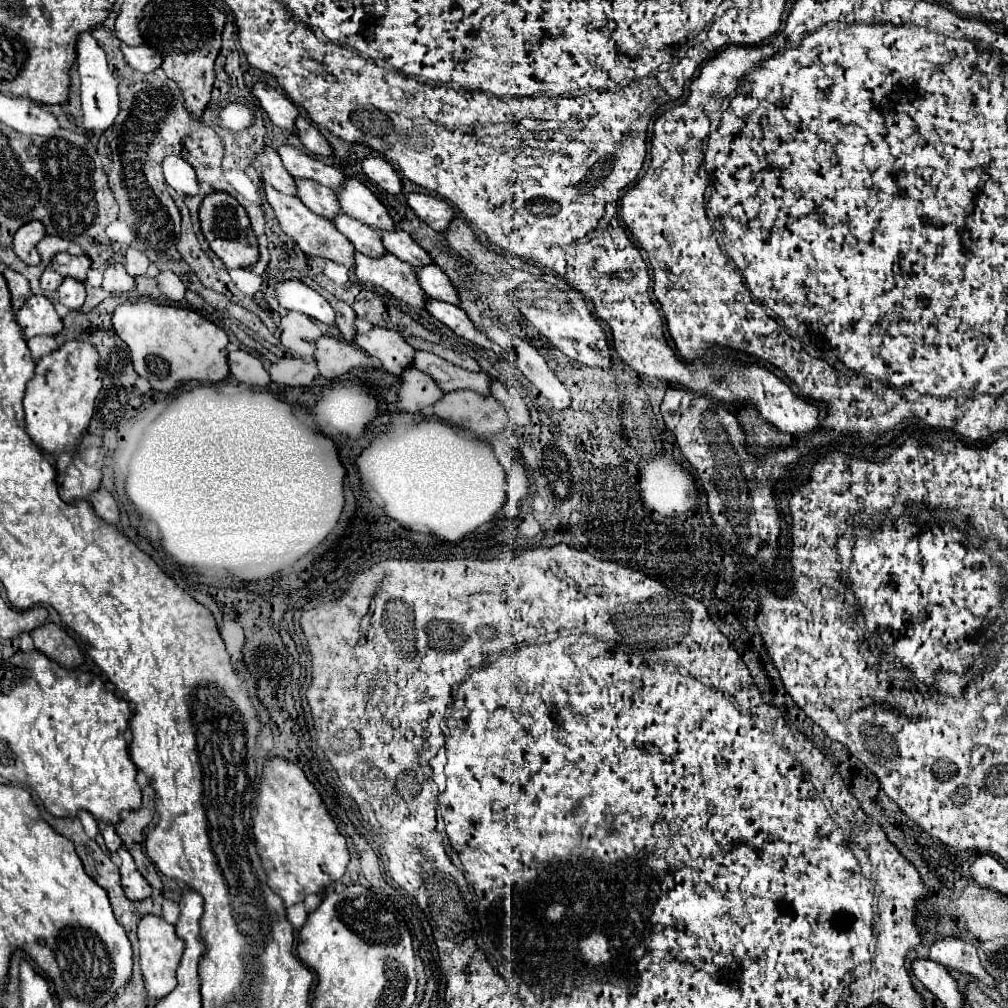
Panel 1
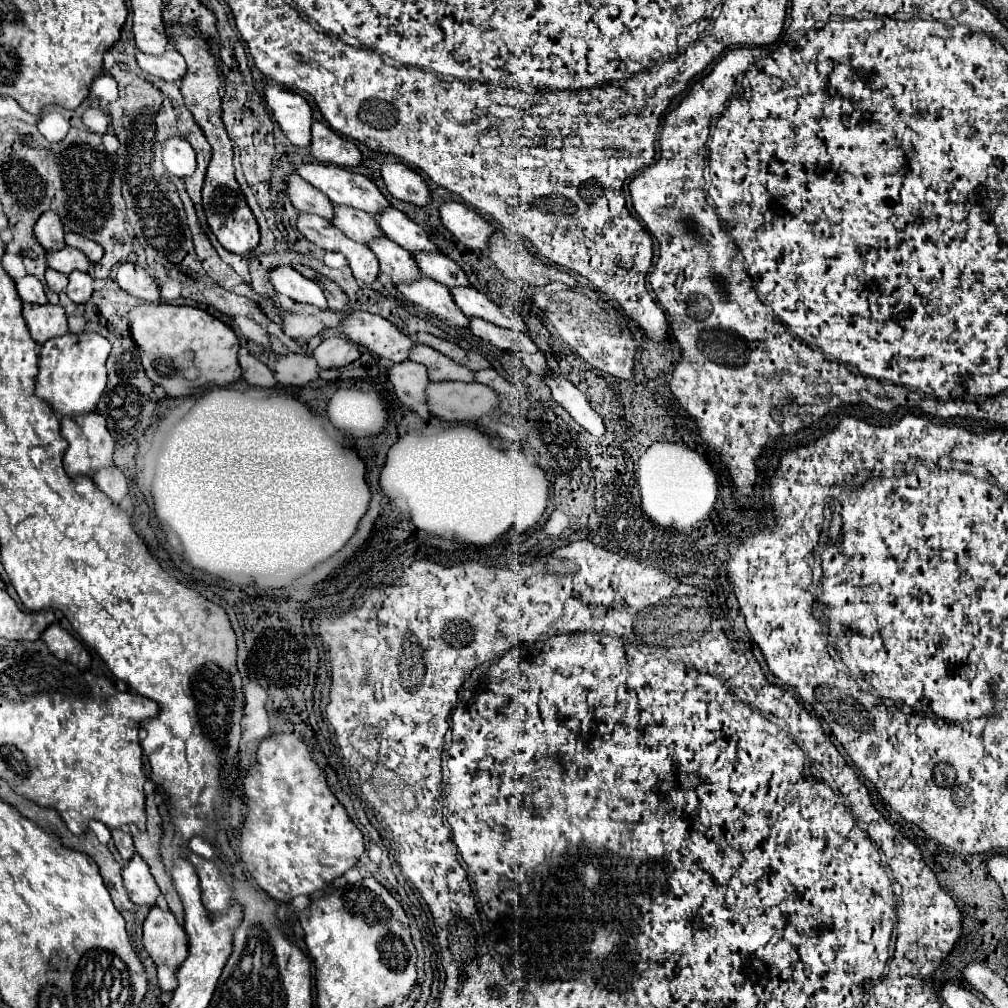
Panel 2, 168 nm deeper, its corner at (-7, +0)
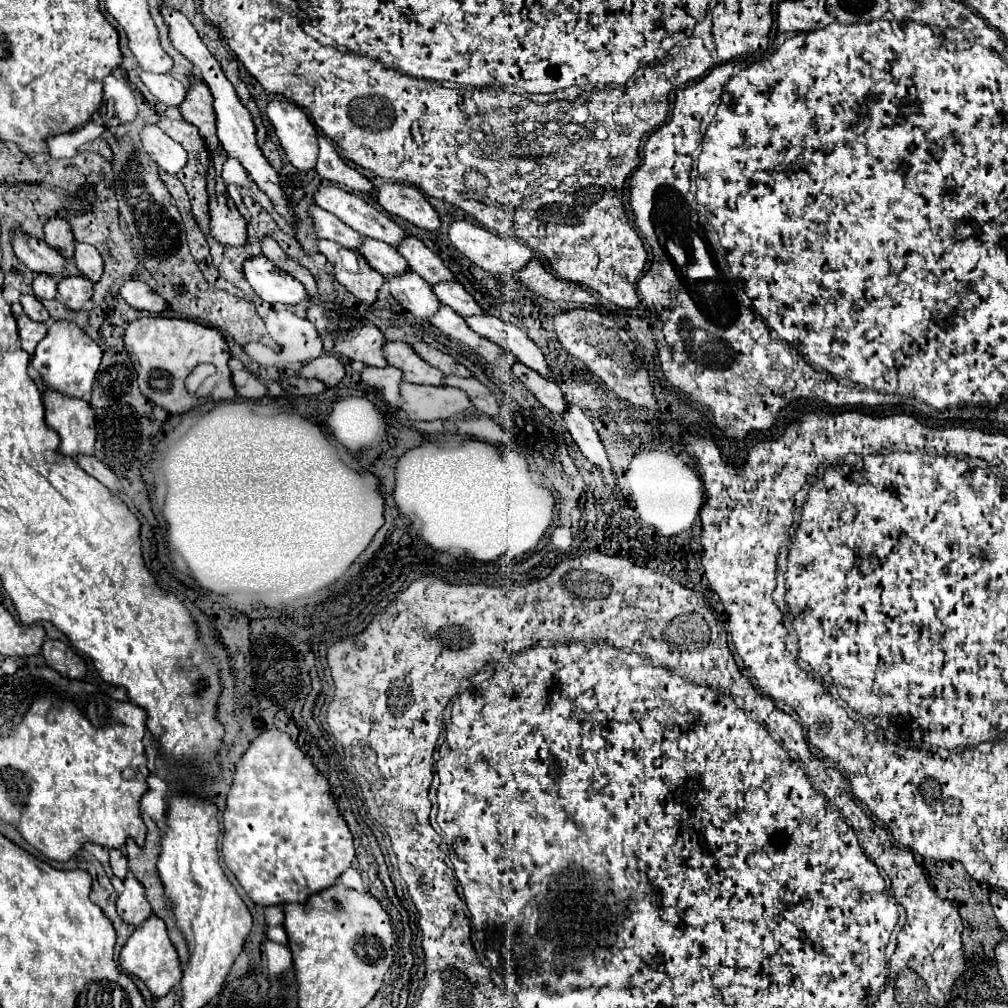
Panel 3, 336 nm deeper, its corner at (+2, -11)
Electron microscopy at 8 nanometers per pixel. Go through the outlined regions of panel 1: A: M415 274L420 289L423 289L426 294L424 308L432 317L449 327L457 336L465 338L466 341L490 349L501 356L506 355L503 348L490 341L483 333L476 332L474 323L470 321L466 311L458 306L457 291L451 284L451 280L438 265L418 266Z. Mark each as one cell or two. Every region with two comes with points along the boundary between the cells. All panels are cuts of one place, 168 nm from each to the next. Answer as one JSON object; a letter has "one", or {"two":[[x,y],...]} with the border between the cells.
{"A":{"two":[[426,296],[445,300],[457,306]]}}

